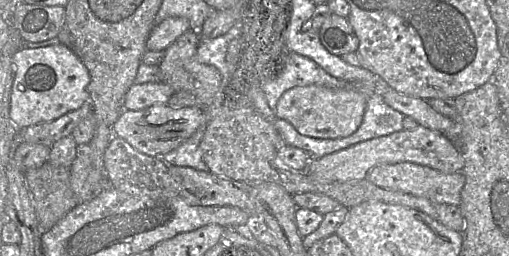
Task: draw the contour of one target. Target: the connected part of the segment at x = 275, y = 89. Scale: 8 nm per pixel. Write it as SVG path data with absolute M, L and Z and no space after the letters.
M286 51L283 55L283 66L278 74L274 78L266 80L261 89L269 108L275 114L276 104L281 95L294 87L317 85L335 89L358 89L357 84L336 79L311 59Z

